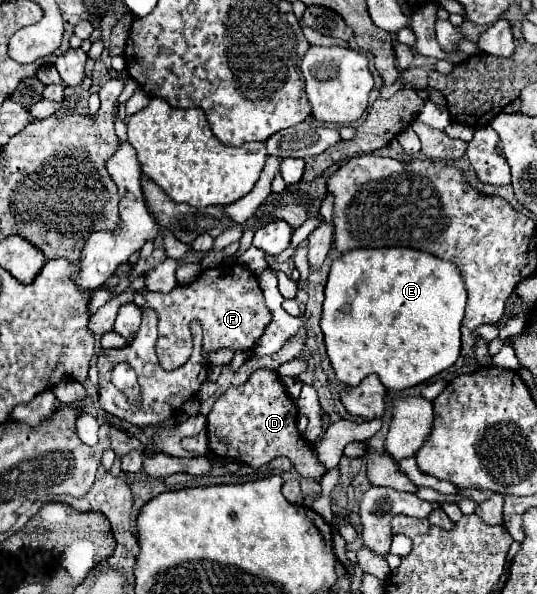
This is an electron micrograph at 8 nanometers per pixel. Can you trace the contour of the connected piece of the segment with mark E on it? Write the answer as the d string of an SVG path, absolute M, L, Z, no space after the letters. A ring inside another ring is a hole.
M358 248L340 254L330 268L320 328L336 378L358 386L368 374L378 374L388 390L404 390L450 368L460 356L460 324L466 288L454 264L410 248Z

